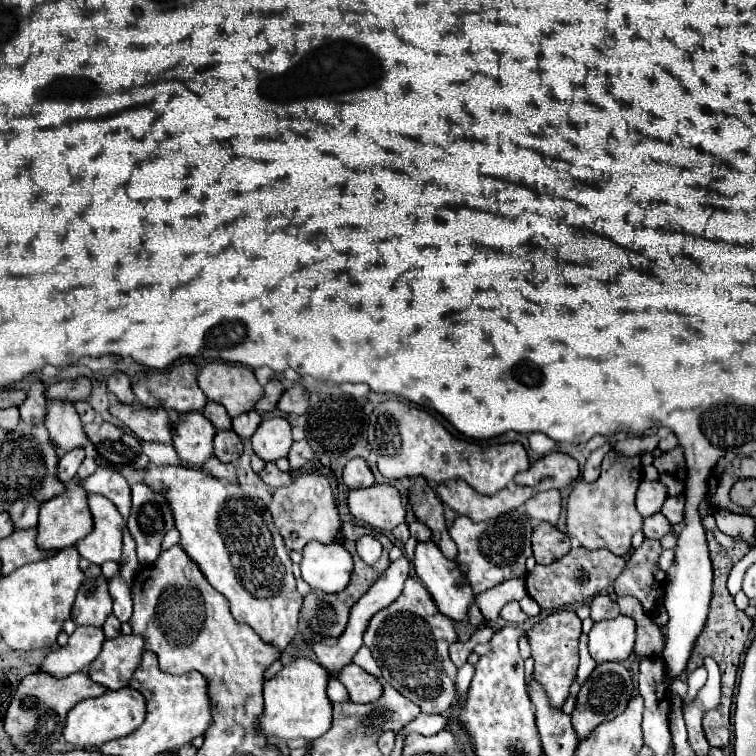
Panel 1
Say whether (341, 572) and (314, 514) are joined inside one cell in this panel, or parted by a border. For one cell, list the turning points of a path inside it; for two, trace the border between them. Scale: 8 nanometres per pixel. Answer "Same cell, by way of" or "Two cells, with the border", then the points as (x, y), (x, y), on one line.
Two cells, with the border (302, 552), (303, 548), (305, 548), (305, 546), (310, 541), (317, 541), (323, 544), (330, 544), (331, 542), (335, 541)

